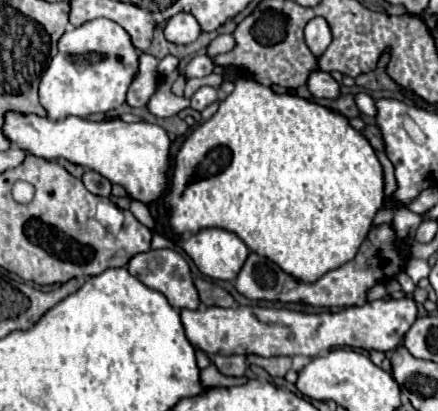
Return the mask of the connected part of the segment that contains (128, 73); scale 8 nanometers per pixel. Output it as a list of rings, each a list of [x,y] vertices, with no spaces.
[[[94,19],[82,27],[70,27],[58,41],[58,55],[50,61],[42,81],[40,81],[40,103],[46,109],[50,119],[66,117],[88,117],[92,113],[106,113],[120,107],[126,101],[126,91],[132,83],[134,73],[138,71],[138,55],[130,43],[128,33],[110,19]]]

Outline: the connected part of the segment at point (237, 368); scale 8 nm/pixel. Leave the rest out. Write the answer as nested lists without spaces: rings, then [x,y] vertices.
[[[216,355],[214,365],[222,375],[242,377],[246,371],[246,357],[244,355]]]

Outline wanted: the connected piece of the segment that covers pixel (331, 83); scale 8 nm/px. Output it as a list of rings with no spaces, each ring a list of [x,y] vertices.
[[[312,71],[310,79],[308,79],[308,89],[310,93],[318,99],[318,97],[328,97],[334,99],[340,95],[340,85],[334,81],[334,77],[326,71]]]

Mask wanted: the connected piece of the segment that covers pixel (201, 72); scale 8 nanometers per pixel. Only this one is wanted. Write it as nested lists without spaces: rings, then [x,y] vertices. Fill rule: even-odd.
[[[198,55],[194,57],[188,67],[186,67],[186,77],[204,77],[204,75],[210,75],[214,69],[214,63],[208,55]]]

